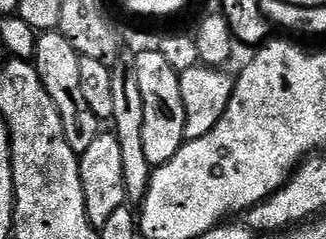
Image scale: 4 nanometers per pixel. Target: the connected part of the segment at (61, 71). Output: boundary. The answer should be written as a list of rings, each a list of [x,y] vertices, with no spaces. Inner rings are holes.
[[[60,30],[42,32],[37,37],[35,55],[31,61],[37,68],[43,86],[47,86],[47,94],[51,94],[51,102],[55,102],[55,110],[59,110],[59,118],[63,118],[63,134],[67,138],[67,146],[78,154],[86,152],[91,142],[103,131],[102,121],[91,114],[91,106],[87,106],[87,97],[83,95],[83,77],[79,75],[79,62],[82,56],[63,38]]]

